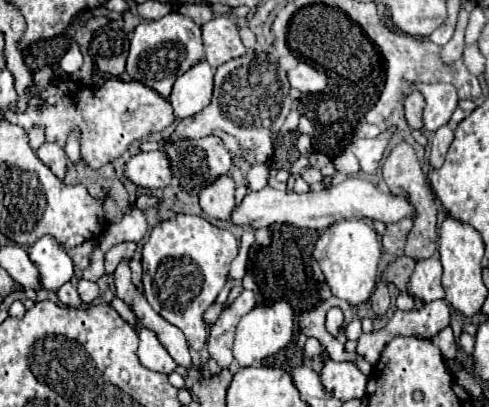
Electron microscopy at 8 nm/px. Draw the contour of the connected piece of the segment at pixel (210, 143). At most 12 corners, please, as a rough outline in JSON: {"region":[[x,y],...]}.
{"region":[[217,136],[165,152],[181,186],[199,192],[233,166]]}

